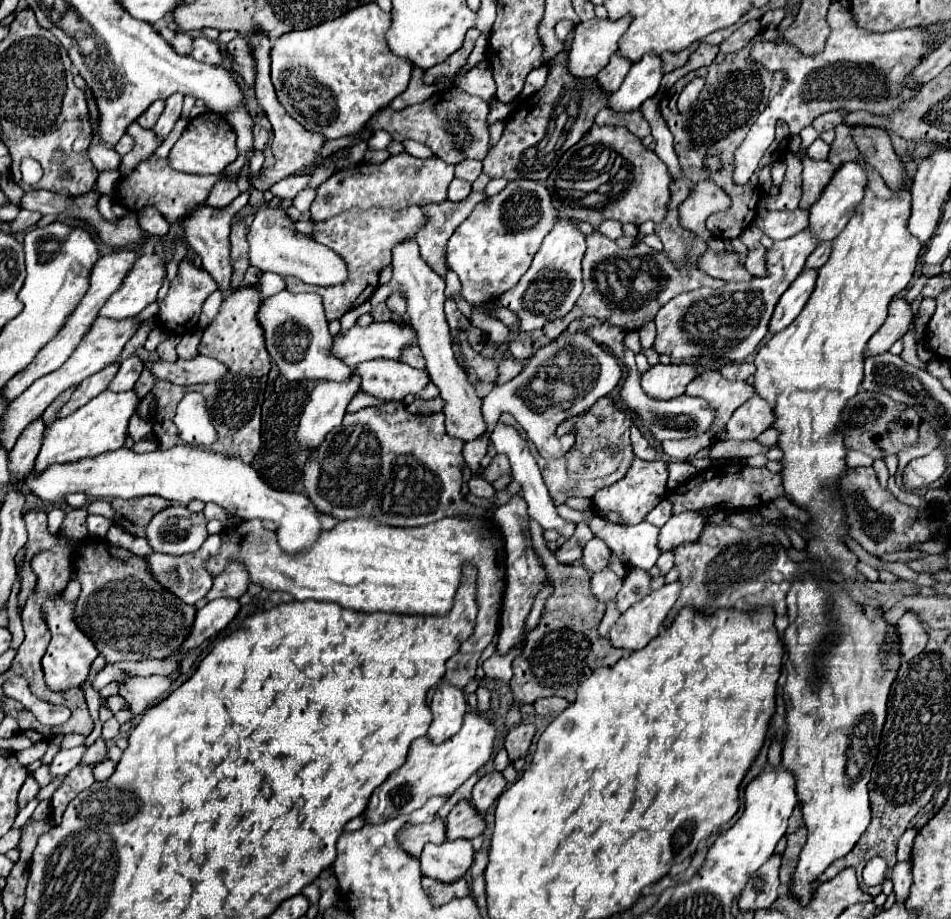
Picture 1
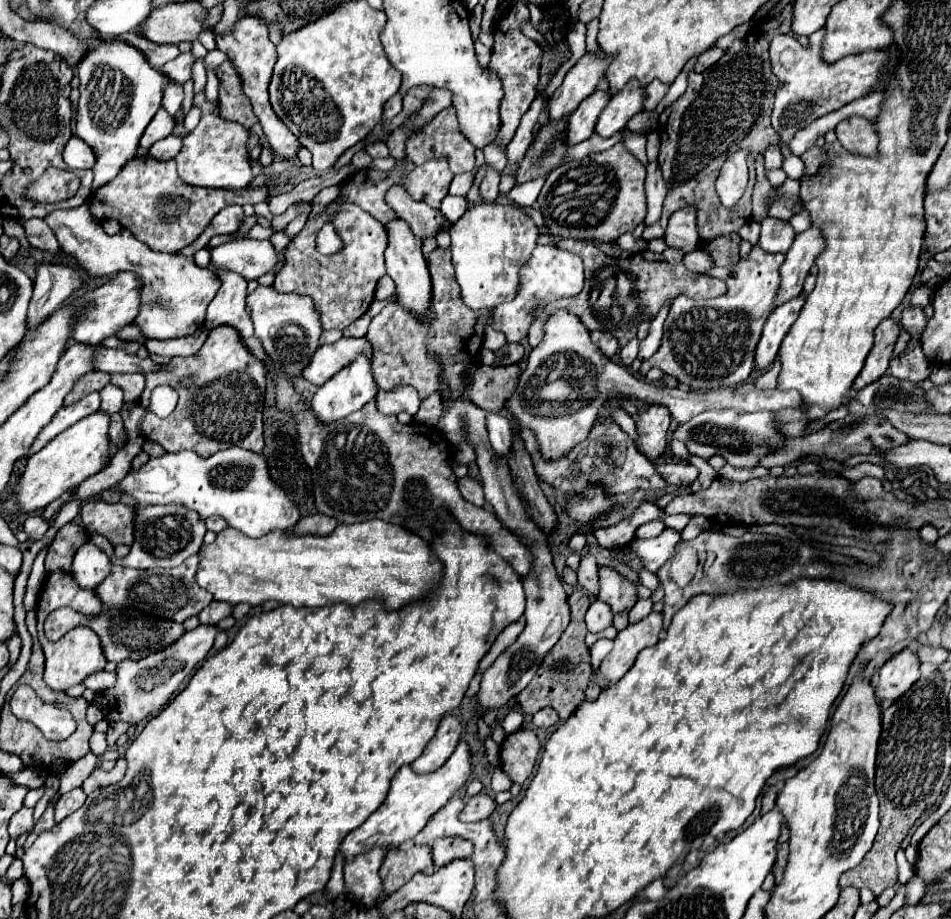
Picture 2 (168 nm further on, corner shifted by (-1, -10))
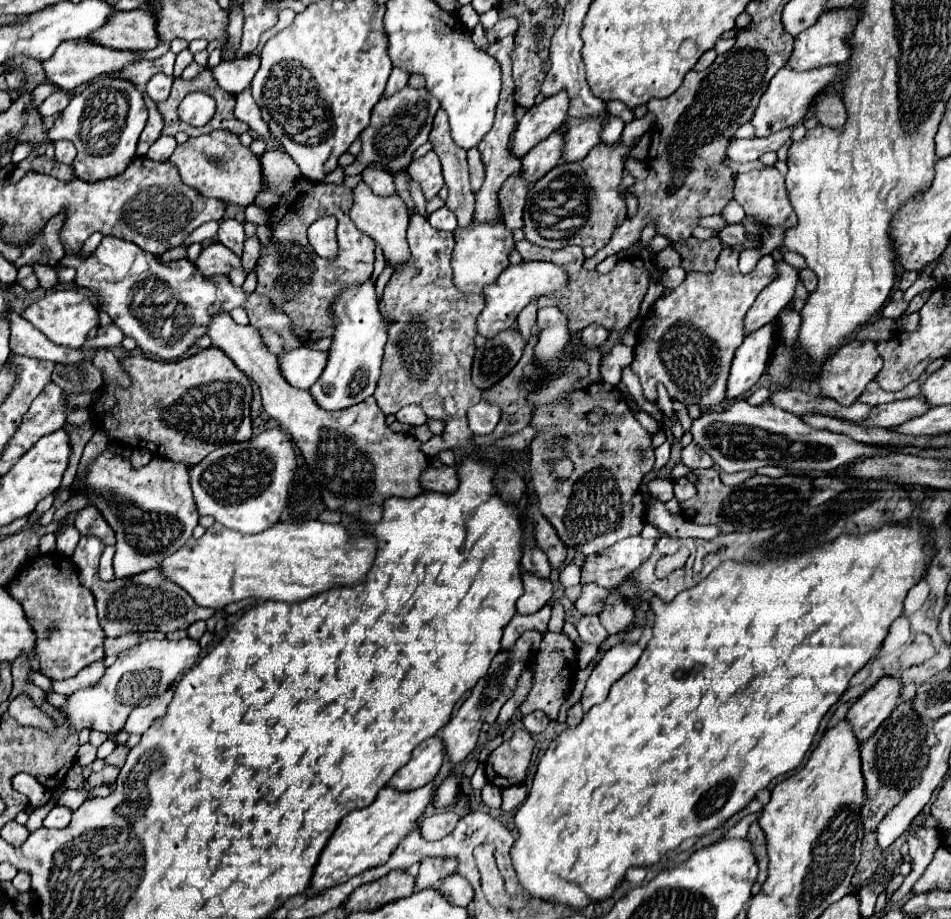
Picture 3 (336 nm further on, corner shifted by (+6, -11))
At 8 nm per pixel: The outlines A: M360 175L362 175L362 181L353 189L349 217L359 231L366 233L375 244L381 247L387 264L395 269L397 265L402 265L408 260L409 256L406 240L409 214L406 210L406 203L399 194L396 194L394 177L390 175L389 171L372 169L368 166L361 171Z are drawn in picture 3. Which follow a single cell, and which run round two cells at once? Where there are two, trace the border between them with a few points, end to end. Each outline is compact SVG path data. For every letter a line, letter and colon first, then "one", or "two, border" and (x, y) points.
A: two, border (362, 181), (376, 194), (395, 194)

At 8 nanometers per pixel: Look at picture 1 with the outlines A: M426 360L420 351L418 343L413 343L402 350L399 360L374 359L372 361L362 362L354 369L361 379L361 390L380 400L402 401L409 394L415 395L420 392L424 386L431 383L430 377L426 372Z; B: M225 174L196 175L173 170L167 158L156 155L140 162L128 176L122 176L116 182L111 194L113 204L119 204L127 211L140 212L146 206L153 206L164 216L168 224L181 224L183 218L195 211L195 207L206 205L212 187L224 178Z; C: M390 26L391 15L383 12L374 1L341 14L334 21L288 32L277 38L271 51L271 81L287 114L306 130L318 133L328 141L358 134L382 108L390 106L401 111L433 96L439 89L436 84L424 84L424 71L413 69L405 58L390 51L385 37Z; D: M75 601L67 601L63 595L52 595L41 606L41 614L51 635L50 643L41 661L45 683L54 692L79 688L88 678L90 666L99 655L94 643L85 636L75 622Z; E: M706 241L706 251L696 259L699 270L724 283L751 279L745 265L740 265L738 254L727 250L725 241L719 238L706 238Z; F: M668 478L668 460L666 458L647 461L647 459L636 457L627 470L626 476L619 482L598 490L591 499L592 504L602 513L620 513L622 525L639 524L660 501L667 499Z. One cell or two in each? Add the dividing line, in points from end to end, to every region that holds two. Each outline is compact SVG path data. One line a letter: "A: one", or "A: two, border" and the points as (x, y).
A: two, border (398, 360), (411, 365), (424, 370)
B: one
C: two, border (412, 68), (406, 88), (389, 105)
D: one
E: one
F: one

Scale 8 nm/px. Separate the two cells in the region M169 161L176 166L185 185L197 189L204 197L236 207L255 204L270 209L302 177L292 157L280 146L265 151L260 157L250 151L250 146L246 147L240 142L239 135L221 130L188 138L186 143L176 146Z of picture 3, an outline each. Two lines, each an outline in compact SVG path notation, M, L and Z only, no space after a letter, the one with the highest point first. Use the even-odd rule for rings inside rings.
M221 130L188 138L174 149L169 161L178 169L185 185L197 189L204 197L214 198L224 204L249 207L265 188L260 156L240 142L239 135Z
M280 146L267 150L260 157L265 188L256 197L255 205L270 209L278 203L280 196L290 190L302 177L302 172L295 165L292 157Z

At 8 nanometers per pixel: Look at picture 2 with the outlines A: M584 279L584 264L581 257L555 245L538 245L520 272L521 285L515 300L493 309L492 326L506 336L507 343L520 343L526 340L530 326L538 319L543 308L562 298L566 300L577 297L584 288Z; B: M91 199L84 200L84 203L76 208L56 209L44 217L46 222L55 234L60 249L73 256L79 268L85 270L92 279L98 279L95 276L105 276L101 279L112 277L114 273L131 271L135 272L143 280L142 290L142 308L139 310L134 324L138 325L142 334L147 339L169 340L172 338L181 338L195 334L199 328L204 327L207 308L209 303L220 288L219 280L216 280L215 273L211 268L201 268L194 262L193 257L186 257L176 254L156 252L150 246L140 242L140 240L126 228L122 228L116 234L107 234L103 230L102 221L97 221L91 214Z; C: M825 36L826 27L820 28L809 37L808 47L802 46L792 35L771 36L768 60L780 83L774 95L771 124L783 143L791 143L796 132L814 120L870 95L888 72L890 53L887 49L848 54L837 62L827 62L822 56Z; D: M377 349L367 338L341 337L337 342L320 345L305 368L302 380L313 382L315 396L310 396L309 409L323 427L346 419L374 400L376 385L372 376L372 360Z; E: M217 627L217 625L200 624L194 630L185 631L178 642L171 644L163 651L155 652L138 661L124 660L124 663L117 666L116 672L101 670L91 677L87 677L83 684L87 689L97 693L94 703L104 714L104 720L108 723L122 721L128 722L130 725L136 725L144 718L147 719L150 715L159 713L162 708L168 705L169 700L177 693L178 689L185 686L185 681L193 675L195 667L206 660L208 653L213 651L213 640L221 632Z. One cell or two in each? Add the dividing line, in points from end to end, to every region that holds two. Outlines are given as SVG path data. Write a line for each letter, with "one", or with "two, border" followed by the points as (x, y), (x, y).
A: one
B: one
C: one
D: two, border (371, 361), (359, 355), (335, 375), (314, 388)
E: two, border (116, 672), (114, 686), (97, 693)

